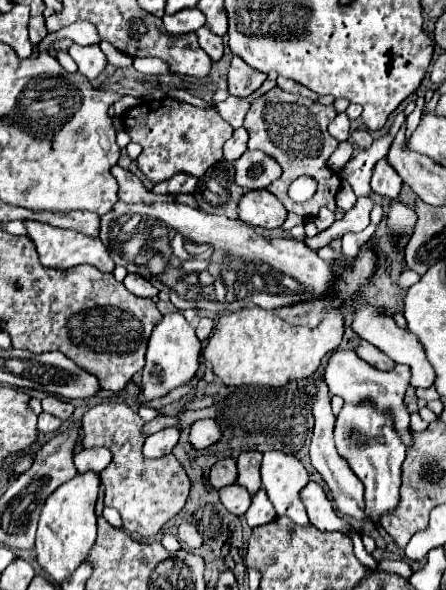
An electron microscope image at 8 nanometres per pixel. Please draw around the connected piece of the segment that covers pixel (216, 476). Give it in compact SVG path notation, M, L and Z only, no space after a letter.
M220 459L210 469L210 483L214 489L234 485L236 483L236 461L234 459Z

